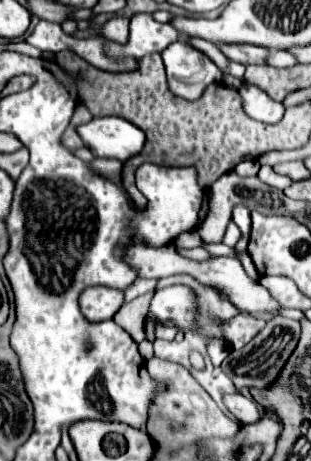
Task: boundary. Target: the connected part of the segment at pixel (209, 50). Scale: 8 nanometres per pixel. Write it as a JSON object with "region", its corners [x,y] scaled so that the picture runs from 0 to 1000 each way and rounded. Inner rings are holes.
{"region":[[[605,82],[605,95],[611,100],[624,100],[630,108],[643,108],[643,113],[656,113],[714,156],[727,156],[727,143],[733,143],[733,130],[727,130],[727,121],[707,113],[707,104],[701,100],[688,100],[682,91],[662,91],[662,87],[643,87],[643,82]]]}

